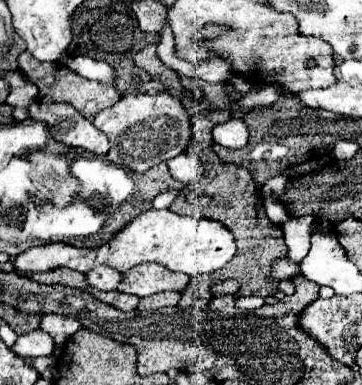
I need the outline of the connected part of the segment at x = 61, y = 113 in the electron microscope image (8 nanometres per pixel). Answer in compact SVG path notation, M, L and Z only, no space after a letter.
M33 103L29 105L29 117L47 125L49 135L69 147L81 147L95 155L109 151L109 141L89 119L77 113L67 103Z

